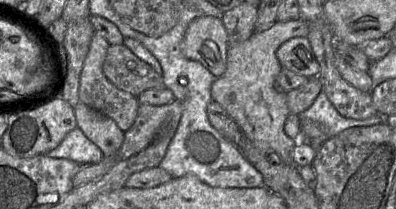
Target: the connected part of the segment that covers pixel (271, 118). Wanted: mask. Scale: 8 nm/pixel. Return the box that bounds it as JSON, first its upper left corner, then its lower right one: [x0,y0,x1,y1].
[211,19,310,163]

